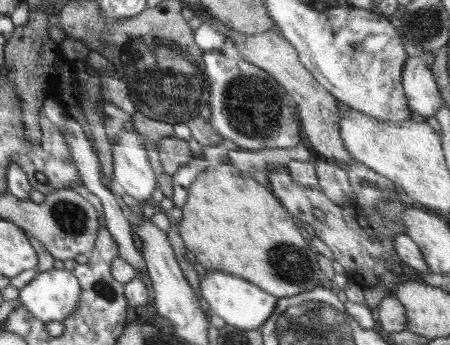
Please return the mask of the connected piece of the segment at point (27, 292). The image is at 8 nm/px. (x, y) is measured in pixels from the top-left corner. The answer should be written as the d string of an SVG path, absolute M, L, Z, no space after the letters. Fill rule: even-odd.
M66 268L40 273L19 290L21 305L29 308L37 321L64 321L74 313L81 299L81 282Z

